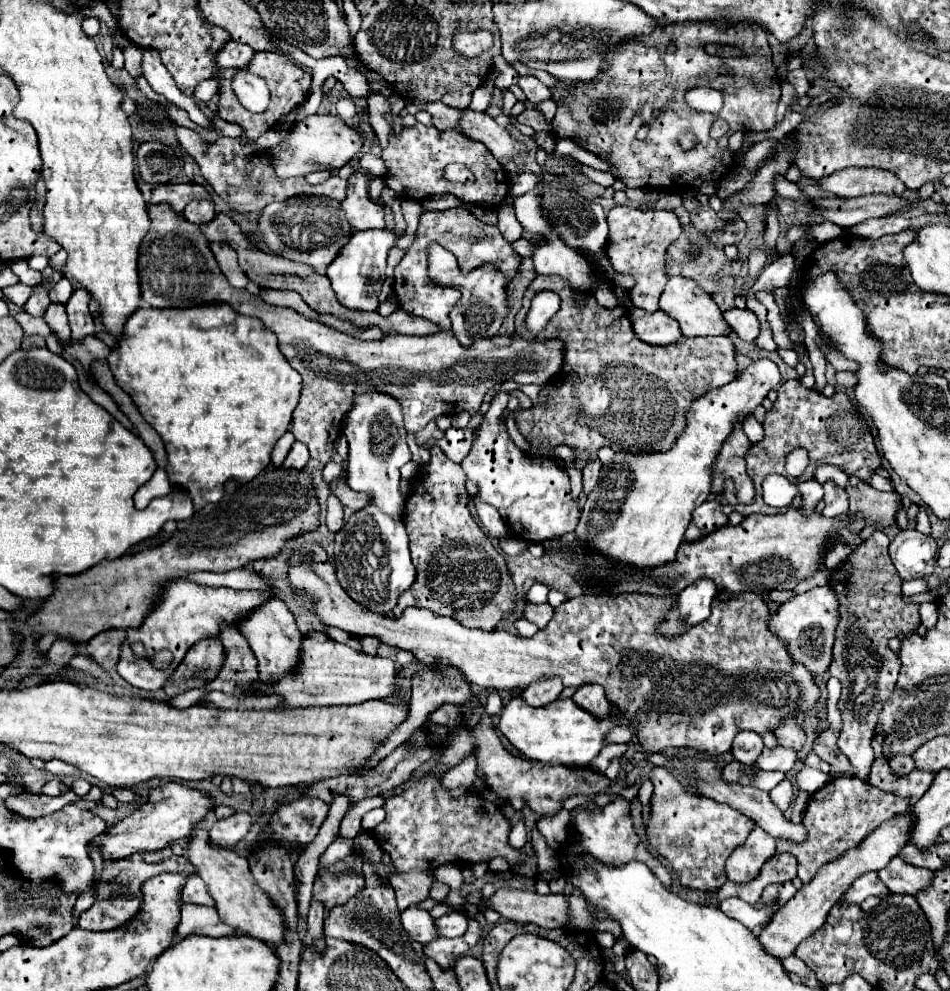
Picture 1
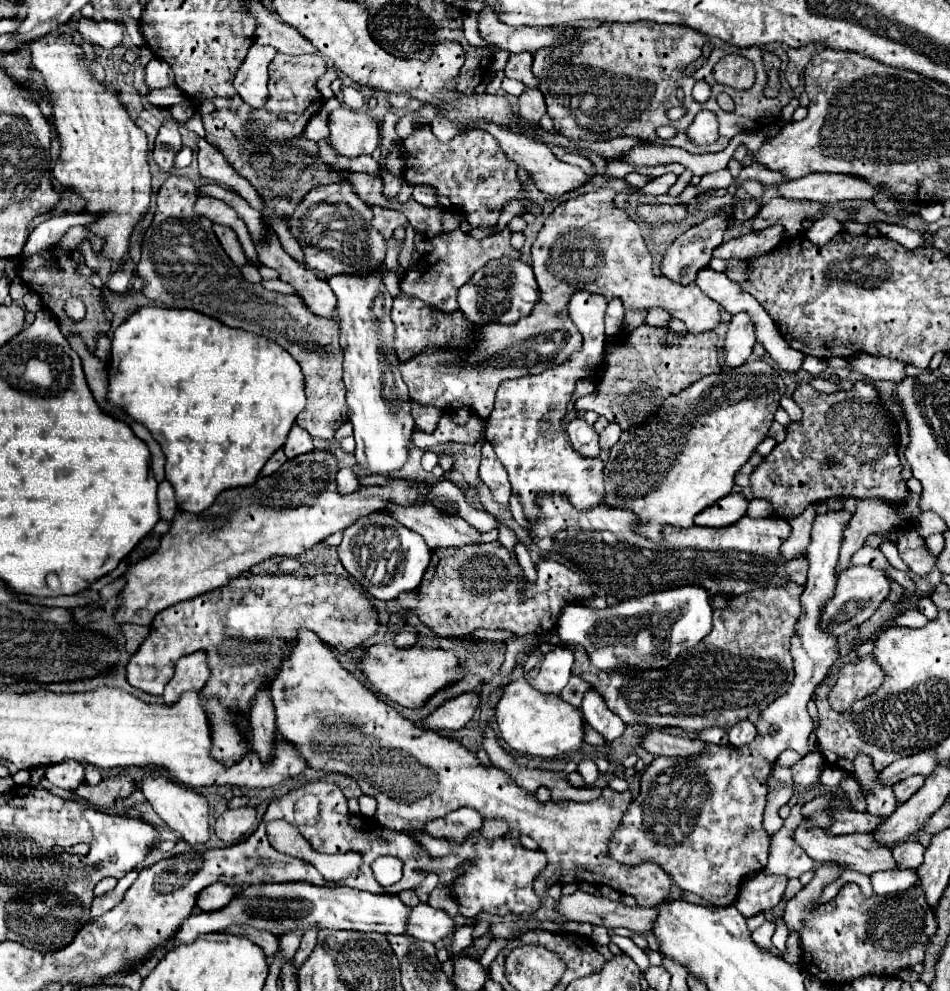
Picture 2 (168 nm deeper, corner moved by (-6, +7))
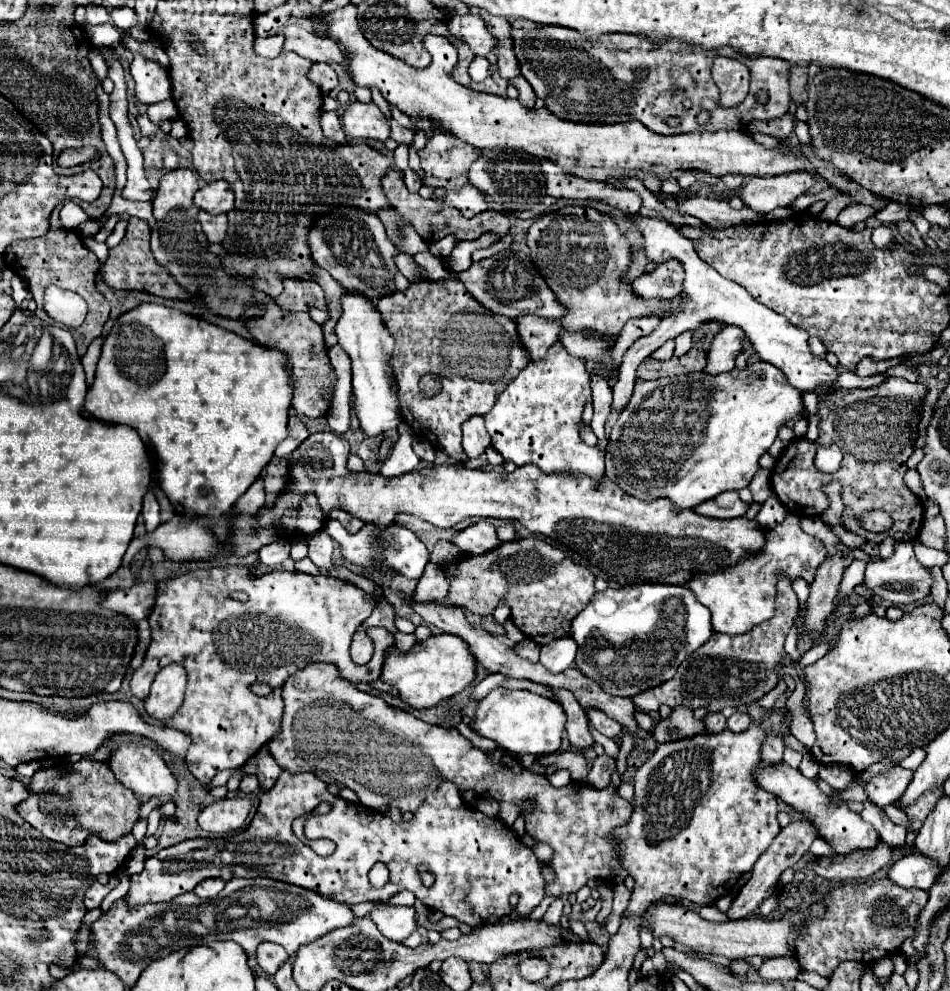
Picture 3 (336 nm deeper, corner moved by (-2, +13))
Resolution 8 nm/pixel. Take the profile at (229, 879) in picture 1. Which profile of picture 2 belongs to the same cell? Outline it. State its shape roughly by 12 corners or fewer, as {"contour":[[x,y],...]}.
{"contour":[[146,776],[144,798],[188,844],[210,840],[204,796]]}

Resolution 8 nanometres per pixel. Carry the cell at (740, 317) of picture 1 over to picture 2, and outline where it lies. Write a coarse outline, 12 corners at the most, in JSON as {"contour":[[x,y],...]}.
{"contour":[[732,316],[724,364],[740,366],[756,344],[750,316]]}

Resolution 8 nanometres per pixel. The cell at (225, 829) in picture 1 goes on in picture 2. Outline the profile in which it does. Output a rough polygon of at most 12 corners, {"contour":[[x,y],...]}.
{"contour":[[250,806],[226,810],[214,824],[224,842],[244,840],[256,820]]}

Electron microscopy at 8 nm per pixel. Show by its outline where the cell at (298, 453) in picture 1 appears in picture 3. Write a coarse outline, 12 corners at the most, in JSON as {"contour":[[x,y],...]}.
{"contour":[[288,420],[288,438],[278,444],[276,456],[294,452],[306,438],[304,422]]}

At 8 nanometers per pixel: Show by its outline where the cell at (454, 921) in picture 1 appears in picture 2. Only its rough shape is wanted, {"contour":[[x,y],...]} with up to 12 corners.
{"contour":[[418,904],[406,932],[438,942],[456,922],[444,910]]}

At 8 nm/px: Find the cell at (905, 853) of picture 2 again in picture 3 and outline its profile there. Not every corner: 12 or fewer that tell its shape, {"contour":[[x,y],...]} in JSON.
{"contour":[[886,844],[850,856],[824,856],[814,874],[824,880],[866,880],[894,856]]}

